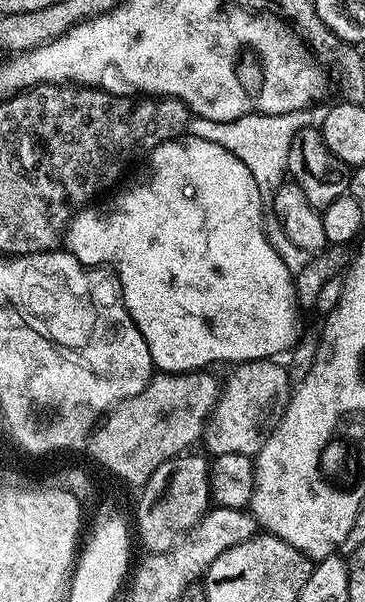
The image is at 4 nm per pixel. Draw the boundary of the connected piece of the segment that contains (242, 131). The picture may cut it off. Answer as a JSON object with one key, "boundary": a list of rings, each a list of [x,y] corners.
{"boundary":[[[303,108],[288,114],[245,114],[229,122],[209,121],[208,118],[194,116],[188,127],[188,134],[201,137],[205,141],[213,141],[243,161],[256,181],[258,191],[265,199],[269,199],[286,180],[289,146],[292,145],[293,137],[303,127],[322,124],[323,111],[317,109],[313,113],[314,111],[312,108]]]}

